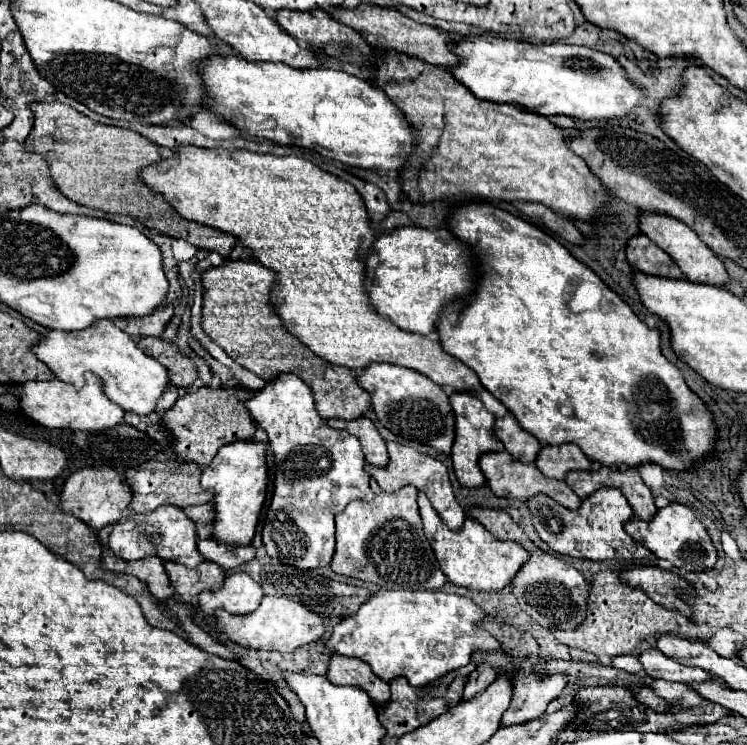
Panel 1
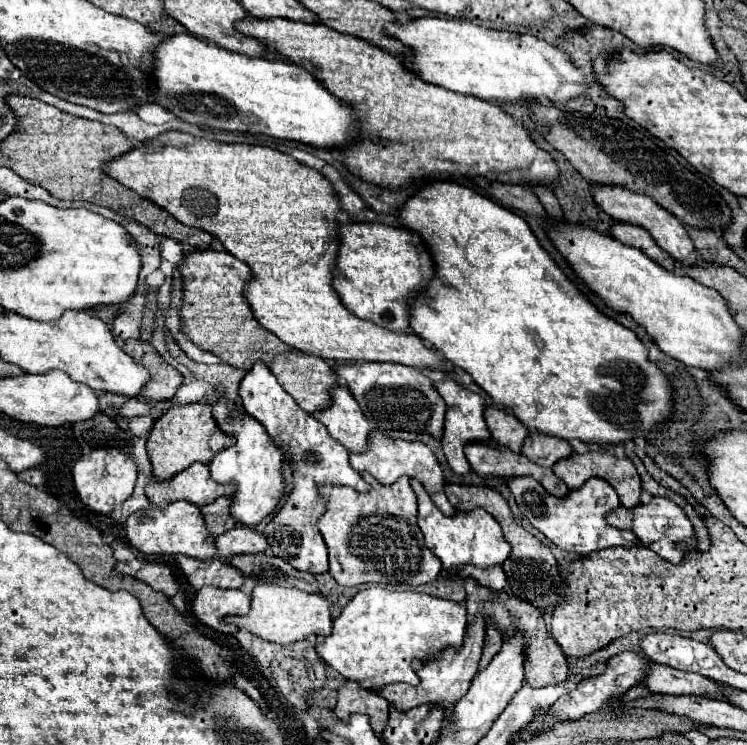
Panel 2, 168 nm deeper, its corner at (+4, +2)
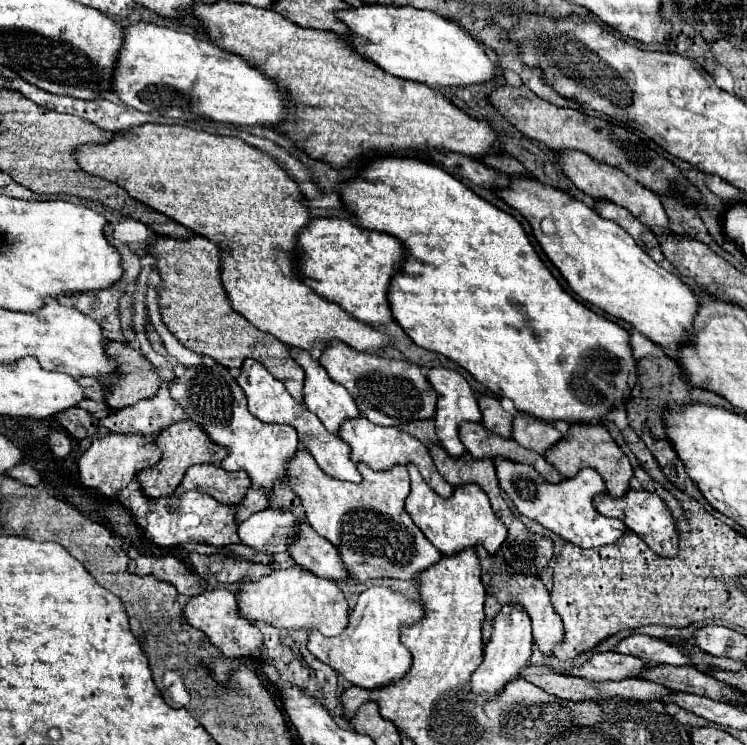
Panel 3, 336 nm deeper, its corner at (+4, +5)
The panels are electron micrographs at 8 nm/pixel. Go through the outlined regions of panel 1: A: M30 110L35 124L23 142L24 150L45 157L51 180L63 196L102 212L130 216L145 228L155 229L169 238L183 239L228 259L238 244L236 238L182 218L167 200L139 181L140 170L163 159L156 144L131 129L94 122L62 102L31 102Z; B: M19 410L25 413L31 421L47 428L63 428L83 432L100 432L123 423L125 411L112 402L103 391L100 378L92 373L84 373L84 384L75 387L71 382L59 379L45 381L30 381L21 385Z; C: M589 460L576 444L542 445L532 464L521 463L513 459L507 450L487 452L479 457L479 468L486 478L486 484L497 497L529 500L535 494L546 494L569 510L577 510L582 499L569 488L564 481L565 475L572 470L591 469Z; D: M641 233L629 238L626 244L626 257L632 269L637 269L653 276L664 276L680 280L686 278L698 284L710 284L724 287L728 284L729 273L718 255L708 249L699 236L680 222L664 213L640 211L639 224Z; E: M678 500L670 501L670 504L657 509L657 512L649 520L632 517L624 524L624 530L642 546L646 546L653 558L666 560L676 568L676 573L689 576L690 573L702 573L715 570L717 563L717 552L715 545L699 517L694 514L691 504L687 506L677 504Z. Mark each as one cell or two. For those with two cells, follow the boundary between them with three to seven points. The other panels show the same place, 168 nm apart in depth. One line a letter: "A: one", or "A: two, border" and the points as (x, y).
A: one
B: one
C: two, border (534, 463), (548, 477), (563, 480)
D: two, border (641, 233), (643, 232), (658, 245), (684, 276)
E: one

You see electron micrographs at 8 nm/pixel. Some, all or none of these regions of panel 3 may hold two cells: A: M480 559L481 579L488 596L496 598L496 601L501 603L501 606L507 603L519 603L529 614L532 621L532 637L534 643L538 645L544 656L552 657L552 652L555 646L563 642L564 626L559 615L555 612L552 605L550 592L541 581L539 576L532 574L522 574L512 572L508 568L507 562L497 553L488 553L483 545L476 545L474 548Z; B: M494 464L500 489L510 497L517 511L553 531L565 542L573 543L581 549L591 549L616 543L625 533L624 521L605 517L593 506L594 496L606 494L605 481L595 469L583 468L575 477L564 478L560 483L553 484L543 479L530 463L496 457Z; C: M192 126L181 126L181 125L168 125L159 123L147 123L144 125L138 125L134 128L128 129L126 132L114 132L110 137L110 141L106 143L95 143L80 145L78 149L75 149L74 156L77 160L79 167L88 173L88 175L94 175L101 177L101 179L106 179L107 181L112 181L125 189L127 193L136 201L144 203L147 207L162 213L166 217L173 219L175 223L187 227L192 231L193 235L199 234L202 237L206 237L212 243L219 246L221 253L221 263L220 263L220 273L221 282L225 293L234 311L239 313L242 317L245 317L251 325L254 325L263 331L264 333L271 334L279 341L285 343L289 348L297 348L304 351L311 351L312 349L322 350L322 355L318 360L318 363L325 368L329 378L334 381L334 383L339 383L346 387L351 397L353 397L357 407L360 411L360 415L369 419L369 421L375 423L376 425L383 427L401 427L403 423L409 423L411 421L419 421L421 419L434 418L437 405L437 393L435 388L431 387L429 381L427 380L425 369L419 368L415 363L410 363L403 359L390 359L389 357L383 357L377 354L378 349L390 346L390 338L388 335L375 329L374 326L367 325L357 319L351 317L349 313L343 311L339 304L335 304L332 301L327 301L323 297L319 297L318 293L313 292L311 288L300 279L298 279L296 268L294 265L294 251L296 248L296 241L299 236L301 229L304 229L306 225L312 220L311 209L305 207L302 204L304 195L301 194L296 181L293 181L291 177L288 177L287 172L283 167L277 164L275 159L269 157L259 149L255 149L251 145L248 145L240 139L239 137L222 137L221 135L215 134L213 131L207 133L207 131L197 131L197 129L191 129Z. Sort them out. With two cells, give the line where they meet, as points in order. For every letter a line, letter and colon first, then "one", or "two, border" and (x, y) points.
A: one
B: one
C: two, border (323, 350), (325, 345), (334, 338), (345, 342), (357, 350), (375, 353)

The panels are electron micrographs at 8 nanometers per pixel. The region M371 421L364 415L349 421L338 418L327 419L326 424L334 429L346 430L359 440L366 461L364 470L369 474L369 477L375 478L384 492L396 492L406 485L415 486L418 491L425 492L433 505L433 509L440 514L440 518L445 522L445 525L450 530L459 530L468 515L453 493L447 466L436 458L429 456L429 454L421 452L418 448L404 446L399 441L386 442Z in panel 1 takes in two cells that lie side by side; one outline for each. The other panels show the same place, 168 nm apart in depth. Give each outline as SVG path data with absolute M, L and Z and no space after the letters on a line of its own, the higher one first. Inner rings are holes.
M364 415L349 421L338 418L327 419L326 424L334 429L346 430L355 436L361 444L366 463L384 466L389 463L386 441L371 421Z
M399 441L386 442L386 445L389 463L384 466L373 466L373 464L365 463L364 470L369 474L369 477L374 477L380 488L388 493L396 492L406 485L415 486L418 491L425 492L425 495L427 495L433 505L433 509L440 514L440 518L445 522L445 525L450 530L459 530L468 515L453 493L447 466L436 458L429 456L429 454L421 452L418 448L404 446Z

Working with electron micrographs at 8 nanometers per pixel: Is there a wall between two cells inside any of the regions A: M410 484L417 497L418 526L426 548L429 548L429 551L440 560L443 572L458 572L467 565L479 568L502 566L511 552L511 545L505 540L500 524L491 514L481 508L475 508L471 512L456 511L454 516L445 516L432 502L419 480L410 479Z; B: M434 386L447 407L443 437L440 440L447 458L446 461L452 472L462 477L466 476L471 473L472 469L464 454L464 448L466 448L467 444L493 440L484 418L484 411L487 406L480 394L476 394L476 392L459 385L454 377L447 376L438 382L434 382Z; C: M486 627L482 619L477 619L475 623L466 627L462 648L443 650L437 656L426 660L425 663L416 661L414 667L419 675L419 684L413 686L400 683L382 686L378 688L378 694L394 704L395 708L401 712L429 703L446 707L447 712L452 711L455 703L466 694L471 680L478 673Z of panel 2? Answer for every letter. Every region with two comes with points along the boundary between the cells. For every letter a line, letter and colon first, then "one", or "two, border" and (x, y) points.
A: one
B: one
C: one

